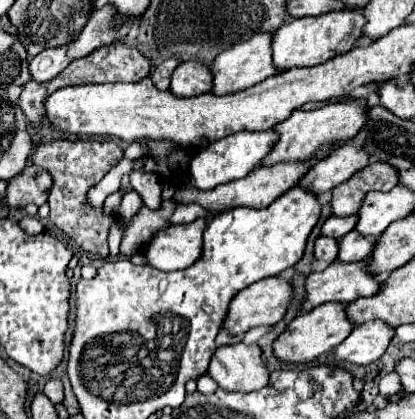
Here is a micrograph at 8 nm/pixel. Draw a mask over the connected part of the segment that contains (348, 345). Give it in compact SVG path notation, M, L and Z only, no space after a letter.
M379 320L355 326L353 332L339 346L335 346L337 362L367 366L383 356L393 336L395 330Z

